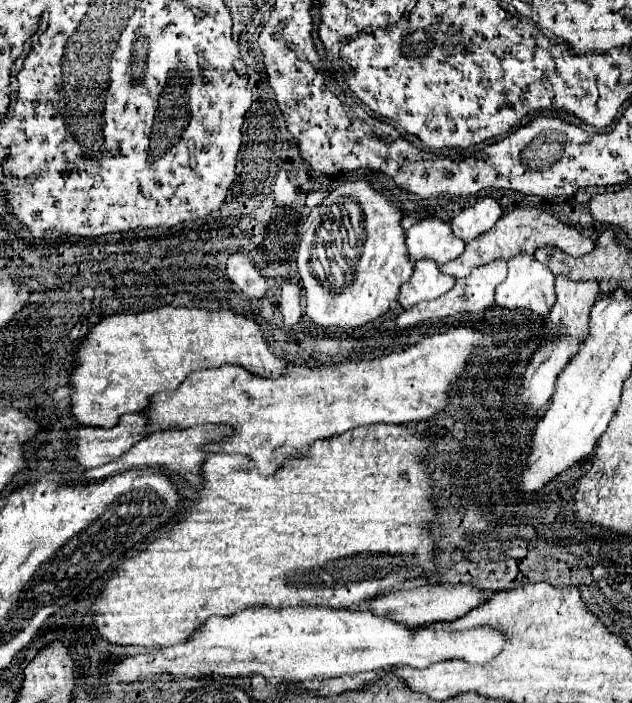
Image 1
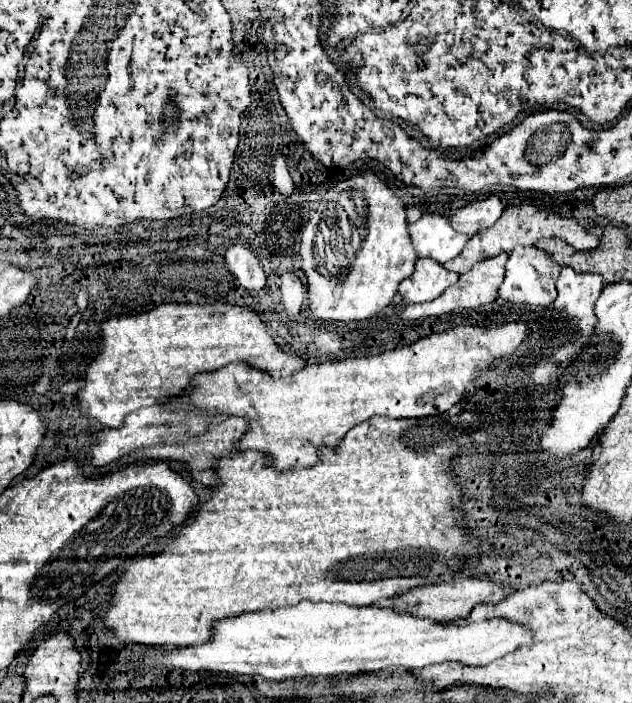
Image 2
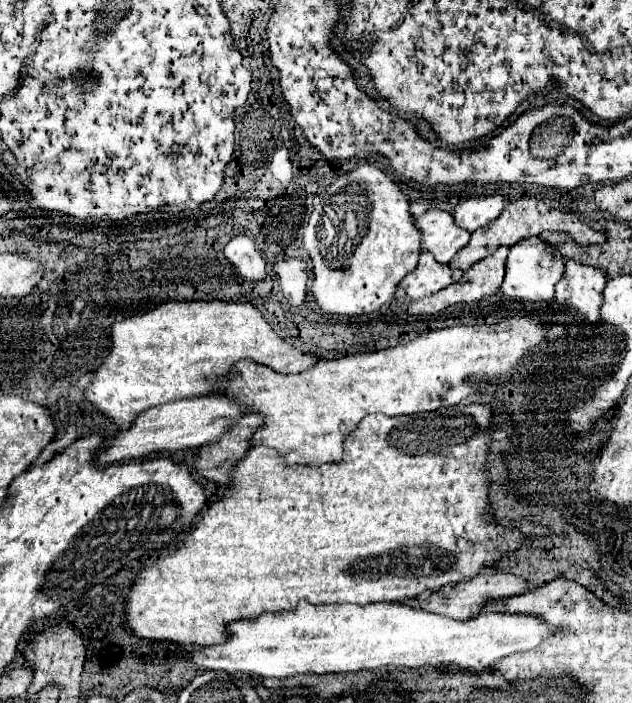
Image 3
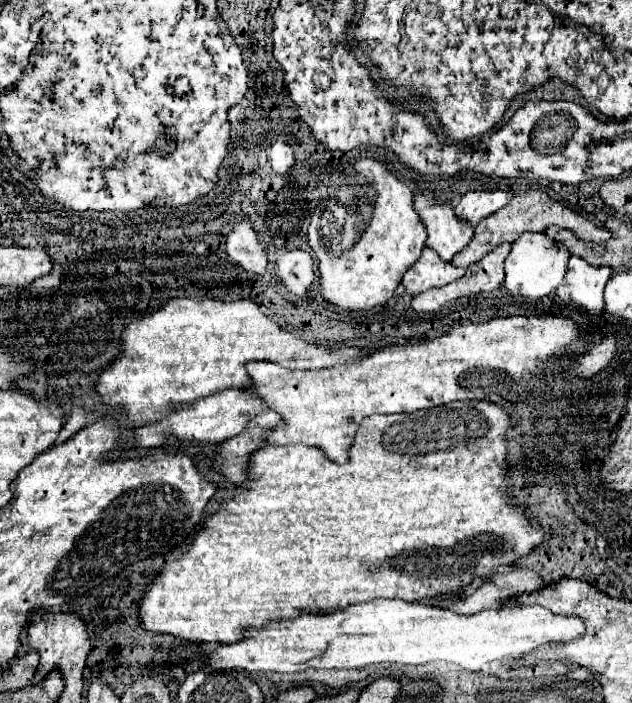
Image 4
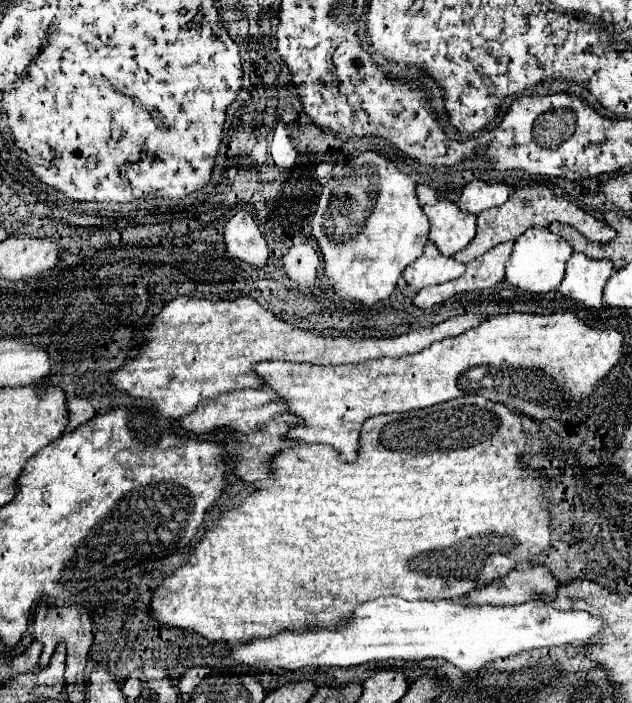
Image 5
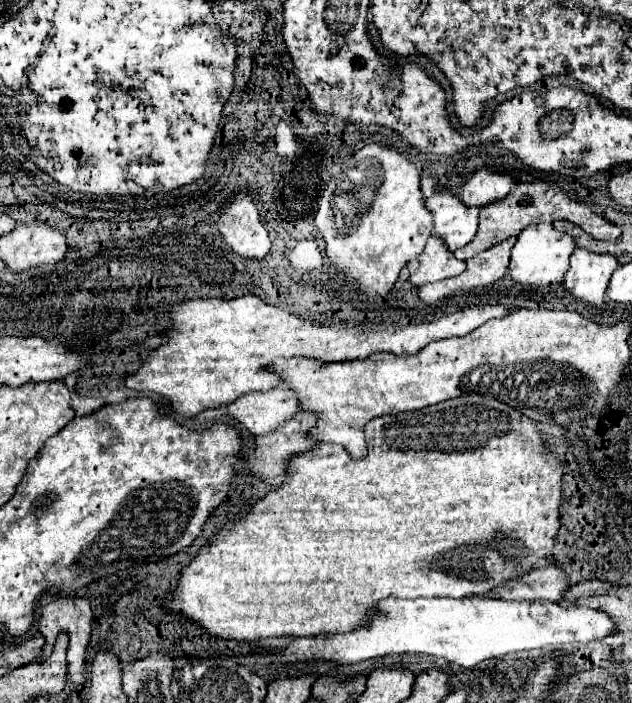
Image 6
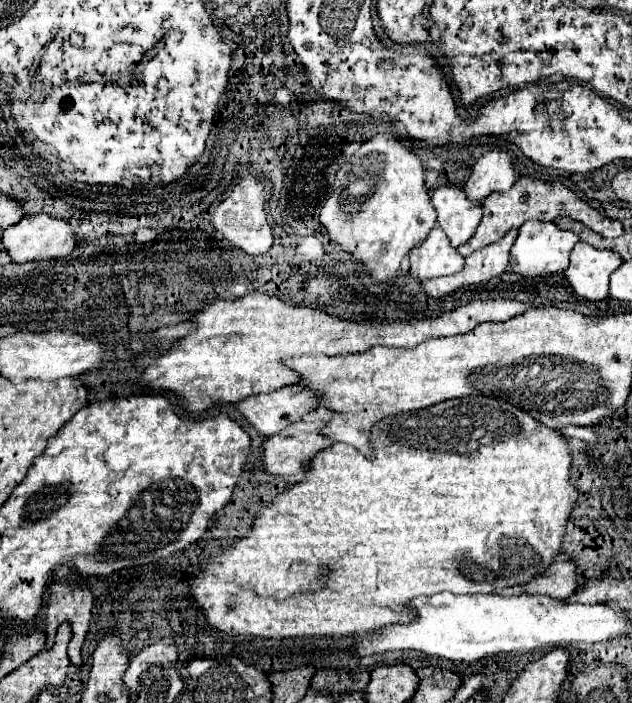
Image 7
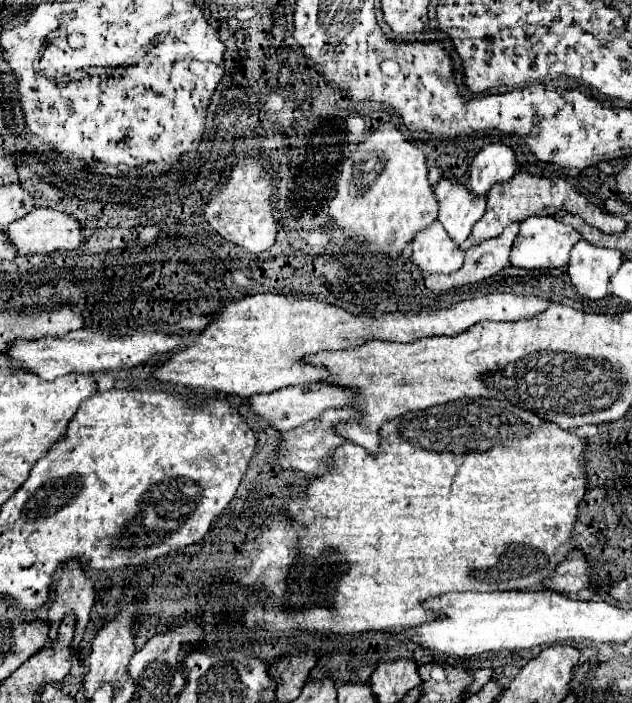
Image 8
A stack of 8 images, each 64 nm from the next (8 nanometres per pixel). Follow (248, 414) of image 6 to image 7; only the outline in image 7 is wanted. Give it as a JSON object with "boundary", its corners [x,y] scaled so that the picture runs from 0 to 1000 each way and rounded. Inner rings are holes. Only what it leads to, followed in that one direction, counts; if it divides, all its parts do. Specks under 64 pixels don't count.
{"boundary":[[[462,546],[462,549],[449,549],[443,555],[434,555],[427,560],[392,563],[373,575],[373,580],[392,595],[392,600],[402,603],[402,609],[418,620],[434,620],[437,615],[446,615],[456,603],[462,603],[462,597],[475,597],[475,592],[497,586],[506,578],[509,578],[506,558],[487,552],[484,546]]]}

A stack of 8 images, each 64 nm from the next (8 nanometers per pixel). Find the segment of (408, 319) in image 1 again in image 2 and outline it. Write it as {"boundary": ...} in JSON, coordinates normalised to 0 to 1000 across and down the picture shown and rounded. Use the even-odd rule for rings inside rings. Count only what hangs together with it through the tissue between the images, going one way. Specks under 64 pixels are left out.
{"boundary":[[[791,358],[791,364],[763,370],[759,376],[750,376],[744,387],[731,390],[731,393],[725,395],[725,401],[722,401],[715,410],[709,410],[703,418],[696,418],[690,427],[671,430],[671,432],[642,435],[642,441],[636,444],[636,452],[639,452],[639,455],[661,455],[661,452],[674,452],[674,450],[699,450],[699,447],[715,444],[715,441],[756,438],[756,435],[763,435],[763,432],[772,432],[772,430],[785,427],[785,421],[788,421],[788,407],[791,407],[794,398],[797,398],[797,376],[801,376],[801,367],[804,367],[804,361],[801,361],[801,358]]]}

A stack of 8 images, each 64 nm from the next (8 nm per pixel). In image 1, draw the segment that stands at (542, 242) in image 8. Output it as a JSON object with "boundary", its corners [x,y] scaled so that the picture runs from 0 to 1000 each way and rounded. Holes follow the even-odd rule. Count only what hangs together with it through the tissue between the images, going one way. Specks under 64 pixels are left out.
{"boundary":[[[816,361],[810,370],[804,370],[804,395],[785,410],[785,435],[791,438],[835,438],[845,447],[864,452],[870,447],[870,438],[880,430],[880,413],[877,413],[877,390],[861,381],[848,370],[848,364],[835,361]]]}

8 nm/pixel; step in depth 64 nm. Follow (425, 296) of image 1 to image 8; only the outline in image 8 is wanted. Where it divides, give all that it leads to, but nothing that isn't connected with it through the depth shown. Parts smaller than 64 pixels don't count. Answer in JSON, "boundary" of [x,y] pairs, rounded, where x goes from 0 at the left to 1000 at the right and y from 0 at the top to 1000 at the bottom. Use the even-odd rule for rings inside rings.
{"boundary":[[[690,313],[655,336],[652,370],[668,387],[722,387],[734,373],[734,356],[715,344],[703,321]]]}

